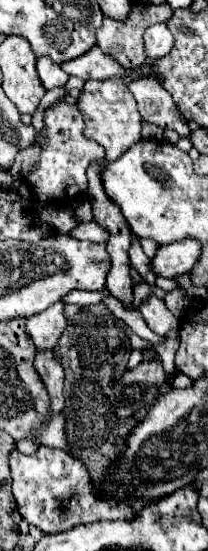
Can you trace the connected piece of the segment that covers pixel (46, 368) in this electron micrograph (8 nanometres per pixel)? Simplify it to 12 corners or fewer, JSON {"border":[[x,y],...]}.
{"border":[[37,352],[35,370],[51,398],[49,416],[63,408],[63,368],[53,352]]}

